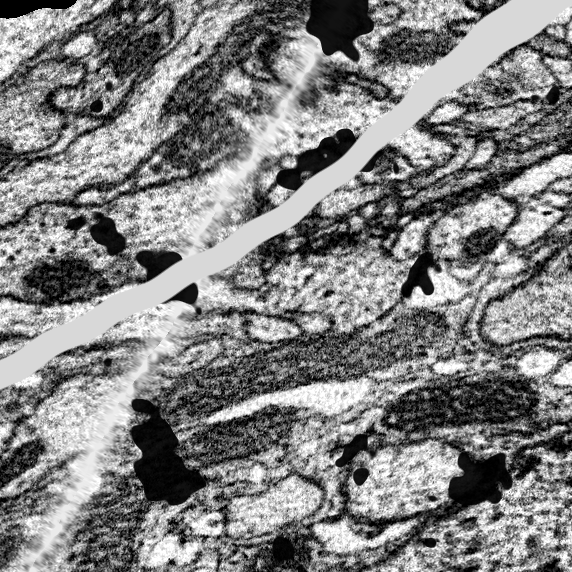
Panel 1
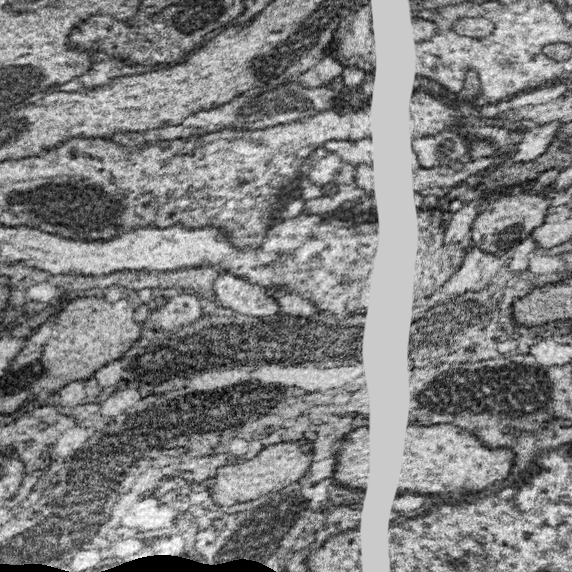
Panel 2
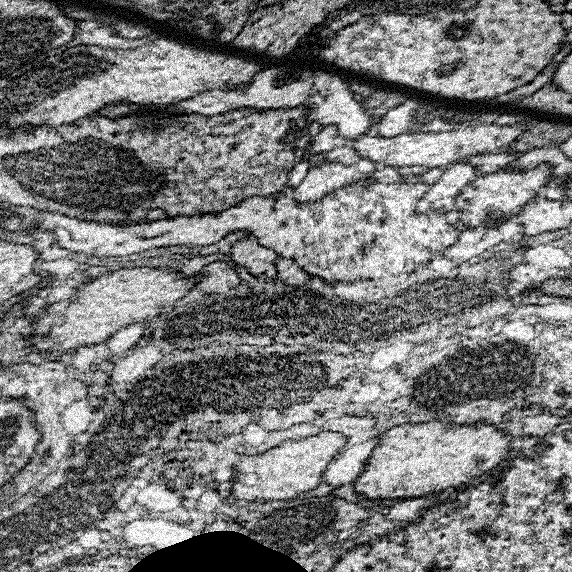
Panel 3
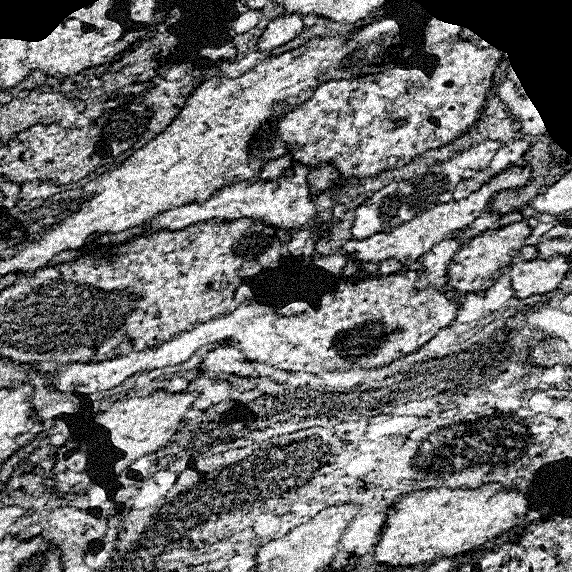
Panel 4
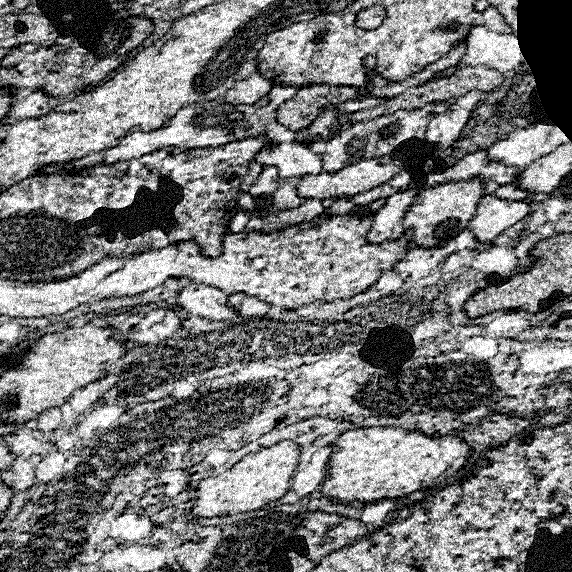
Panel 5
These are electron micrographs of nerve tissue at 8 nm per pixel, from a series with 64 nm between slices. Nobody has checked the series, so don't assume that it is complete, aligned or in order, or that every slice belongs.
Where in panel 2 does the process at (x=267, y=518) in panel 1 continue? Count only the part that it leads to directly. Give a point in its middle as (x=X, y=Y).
(x=281, y=464)

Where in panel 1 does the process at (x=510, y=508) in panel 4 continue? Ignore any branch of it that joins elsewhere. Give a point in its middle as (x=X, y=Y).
(x=384, y=484)

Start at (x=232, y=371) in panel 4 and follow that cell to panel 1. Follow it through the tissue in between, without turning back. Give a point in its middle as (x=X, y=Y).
(x=265, y=329)

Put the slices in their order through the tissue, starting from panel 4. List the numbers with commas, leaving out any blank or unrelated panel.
4, 3, 5, 2, 1

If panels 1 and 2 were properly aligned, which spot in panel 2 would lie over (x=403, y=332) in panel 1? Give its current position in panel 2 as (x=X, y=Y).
(x=436, y=320)

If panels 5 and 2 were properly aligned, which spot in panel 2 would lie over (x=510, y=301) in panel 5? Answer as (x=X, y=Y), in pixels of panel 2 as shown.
(x=570, y=306)

